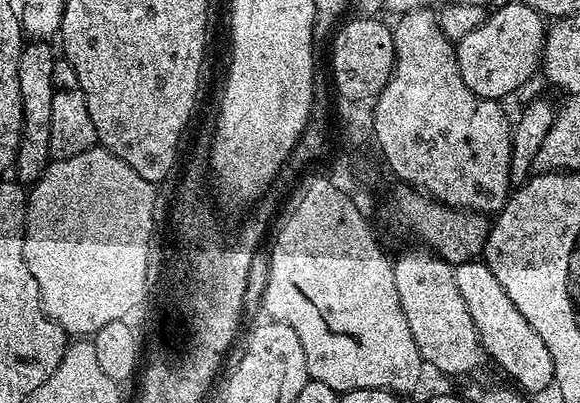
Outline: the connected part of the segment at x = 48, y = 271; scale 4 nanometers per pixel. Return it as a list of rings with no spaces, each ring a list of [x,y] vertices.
[[[95,147],[80,155],[72,155],[72,159],[63,161],[51,160],[42,176],[33,182],[26,202],[26,230],[22,233],[22,250],[24,263],[28,263],[28,271],[32,271],[32,279],[36,279],[36,287],[40,287],[42,310],[70,335],[93,335],[108,323],[116,323],[129,318],[130,312],[146,297],[146,276],[150,273],[150,236],[154,233],[154,189],[151,182],[140,179],[132,167],[128,167],[116,155],[106,149]]]

